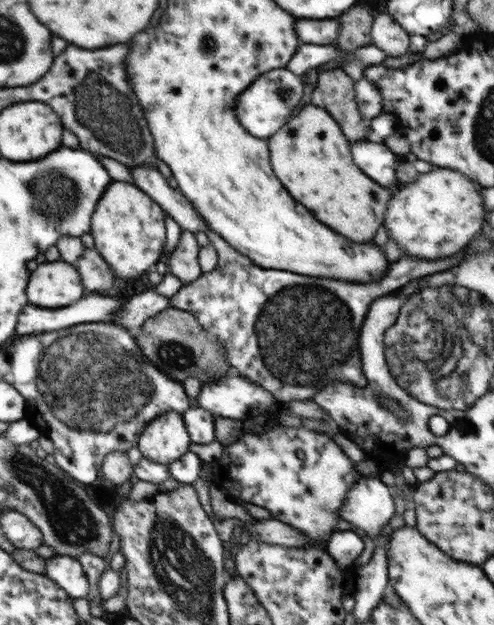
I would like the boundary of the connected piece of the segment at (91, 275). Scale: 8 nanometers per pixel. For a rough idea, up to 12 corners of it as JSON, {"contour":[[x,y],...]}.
{"contour":[[85,247],[74,266],[89,291],[116,286],[108,263]]}

